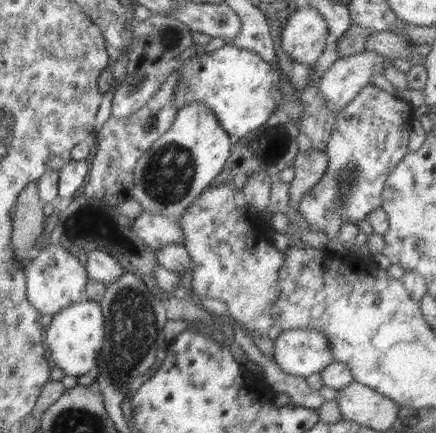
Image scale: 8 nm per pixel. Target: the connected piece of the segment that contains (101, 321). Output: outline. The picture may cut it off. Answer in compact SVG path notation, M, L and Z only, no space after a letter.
M84 298L59 310L45 327L44 344L48 349L49 360L66 375L79 377L89 372L96 367L98 352L105 342L105 327L105 317L98 302Z

